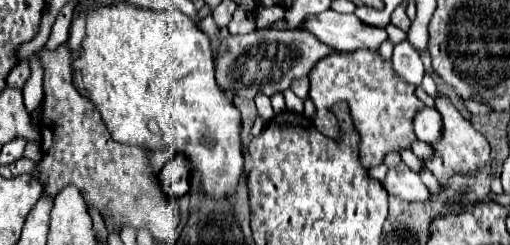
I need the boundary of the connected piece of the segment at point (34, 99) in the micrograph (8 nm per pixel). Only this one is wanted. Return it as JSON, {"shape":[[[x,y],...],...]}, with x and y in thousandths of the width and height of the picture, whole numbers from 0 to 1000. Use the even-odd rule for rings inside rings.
{"shape":[[[59,229],[59,261],[63,261],[63,310],[51,327],[43,376],[47,376],[47,433],[55,457],[67,453],[67,441],[82,416],[86,400],[86,367],[82,367],[82,310],[86,286],[78,269],[78,253],[67,245],[67,229]]]}

